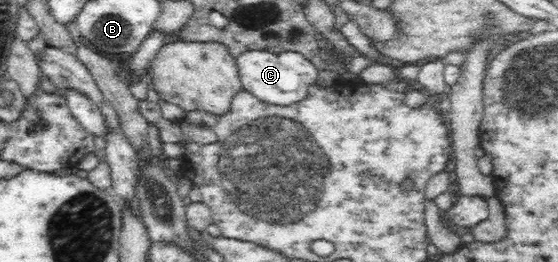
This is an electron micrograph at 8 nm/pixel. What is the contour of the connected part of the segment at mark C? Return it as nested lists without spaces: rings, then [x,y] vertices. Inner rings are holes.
[[[249,50],[235,58],[242,89],[273,105],[287,106],[302,101],[319,75],[310,59],[296,51],[271,53],[269,50]]]

